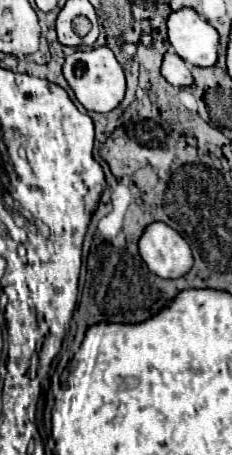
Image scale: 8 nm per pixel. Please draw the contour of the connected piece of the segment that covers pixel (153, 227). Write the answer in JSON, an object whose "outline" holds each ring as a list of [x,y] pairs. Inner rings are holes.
{"outline":[[[154,222],[144,230],[138,248],[150,272],[162,278],[180,278],[194,262],[188,242],[162,222]]]}

